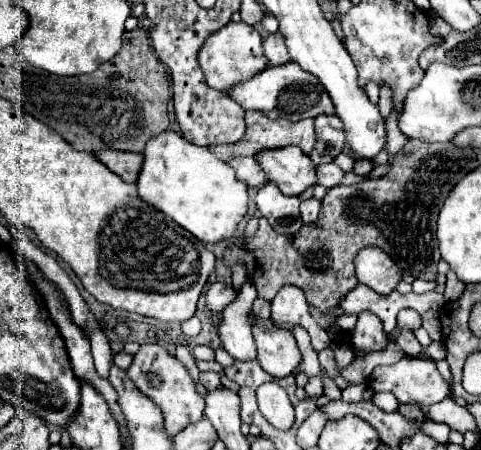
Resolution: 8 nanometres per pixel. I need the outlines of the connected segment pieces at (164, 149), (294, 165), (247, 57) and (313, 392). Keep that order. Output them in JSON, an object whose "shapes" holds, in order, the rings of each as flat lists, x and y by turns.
{"shapes":[[[163,132,147,142,145,162,137,180,139,196,171,216,205,244,229,240,249,210,249,186,237,180,235,170,217,160,207,148,183,140,177,132]],[[295,146,263,150,255,156,255,160,285,196,299,196,303,190,319,184,315,164]],[[229,22,205,40,199,50,199,64,207,84,215,90,227,92,233,84,241,84,243,80,251,80,251,76,263,72,263,68,267,68,267,56,263,56,263,40,253,26,245,22]],[[309,376,307,384,305,384,305,392,313,398,313,396,323,396,323,382,321,376]]]}

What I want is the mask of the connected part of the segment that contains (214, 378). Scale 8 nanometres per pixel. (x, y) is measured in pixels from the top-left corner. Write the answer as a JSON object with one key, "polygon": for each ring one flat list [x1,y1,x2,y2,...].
{"polygon":[[201,372,201,374,199,374,199,382,201,382,207,390,213,390,213,388,219,388,219,386,221,386,219,374,215,374,215,372]]}

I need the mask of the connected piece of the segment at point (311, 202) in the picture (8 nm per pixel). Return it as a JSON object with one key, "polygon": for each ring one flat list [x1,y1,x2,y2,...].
{"polygon":[[309,198,309,200,301,202,301,220,305,224,319,222,319,210,321,210,321,202,315,200,315,198]]}

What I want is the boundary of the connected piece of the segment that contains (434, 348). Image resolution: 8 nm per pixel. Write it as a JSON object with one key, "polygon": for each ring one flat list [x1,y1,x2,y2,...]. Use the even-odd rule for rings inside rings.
{"polygon":[[433,341,423,352,434,361,436,358,446,358,447,352,442,341]]}

